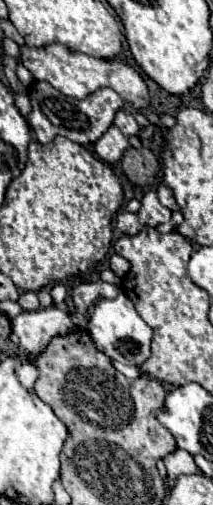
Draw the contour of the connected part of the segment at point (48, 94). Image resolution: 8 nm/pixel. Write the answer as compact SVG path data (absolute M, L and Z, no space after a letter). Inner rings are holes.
M36 81L28 95L32 101L32 111L26 117L26 121L28 121L30 129L34 131L38 143L50 143L58 135L68 137L70 141L74 141L78 145L96 143L112 127L116 111L124 107L122 97L118 97L118 93L114 93L112 89L98 89L96 93L92 93L80 101L80 99L70 99L70 97L62 95L46 81Z

